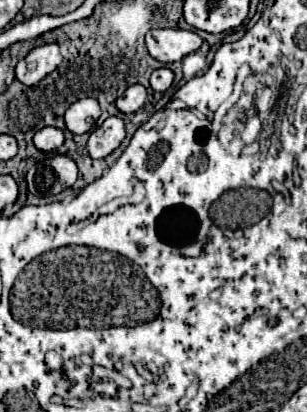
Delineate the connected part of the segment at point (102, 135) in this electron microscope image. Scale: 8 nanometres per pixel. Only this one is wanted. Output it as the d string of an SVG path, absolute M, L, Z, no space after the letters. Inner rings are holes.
M111 116L91 132L87 152L93 160L101 160L107 158L115 148L119 148L123 140L125 140L125 124L119 116Z

